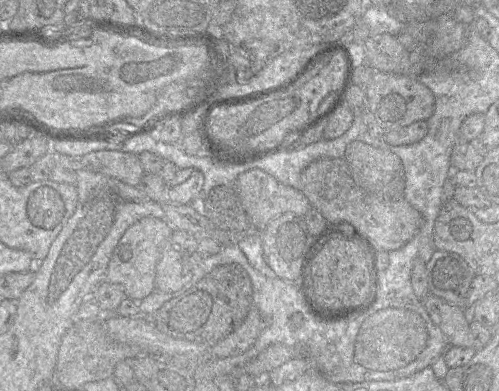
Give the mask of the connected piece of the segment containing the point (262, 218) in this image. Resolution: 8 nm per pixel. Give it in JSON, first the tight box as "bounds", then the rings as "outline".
{"bounds":[234,168,312,231],"outline":[[[254,168],[241,173],[235,181],[234,188],[252,226],[257,231],[263,231],[272,219],[284,213],[304,217],[312,207],[301,191],[279,182],[260,169]]]}

